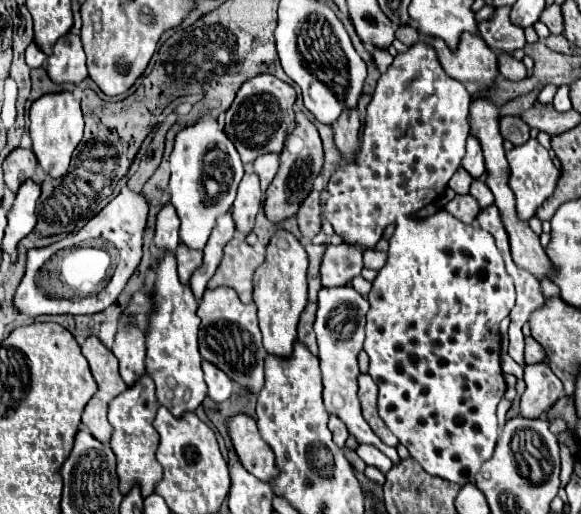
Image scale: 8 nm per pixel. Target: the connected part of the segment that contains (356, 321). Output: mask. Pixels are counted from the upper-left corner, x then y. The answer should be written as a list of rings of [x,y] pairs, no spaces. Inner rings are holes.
[[[333,287],[333,289],[321,289],[319,291],[319,309],[315,319],[315,335],[319,345],[319,363],[323,373],[323,401],[329,415],[337,415],[345,425],[351,437],[357,439],[357,443],[367,443],[377,449],[381,449],[381,439],[373,433],[369,423],[365,423],[357,399],[357,353],[363,347],[363,327],[365,327],[365,313],[369,309],[369,303],[351,287]]]

